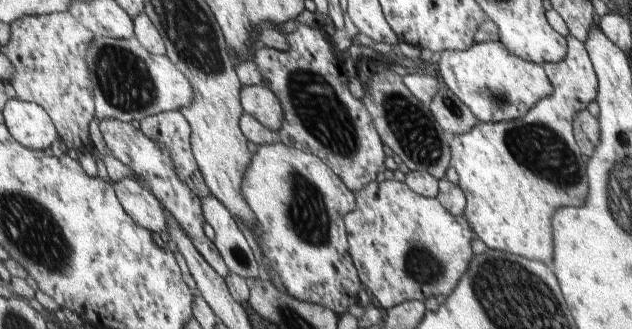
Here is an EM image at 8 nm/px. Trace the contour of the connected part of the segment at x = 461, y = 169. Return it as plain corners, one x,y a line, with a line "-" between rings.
568,37
566,57
561,62
544,64
553,84
553,94
539,100
529,114
507,122
484,123
481,121
473,130
452,136
449,150
453,152
449,164
458,175
458,186
467,196
465,216
471,222
475,235
484,244
499,252
508,252
520,257
527,256
541,262
551,262
555,254
553,216
563,207
577,208
587,198
587,174
585,164
575,144
573,118
578,110
586,109
587,102
598,96
597,75
586,52
584,43

